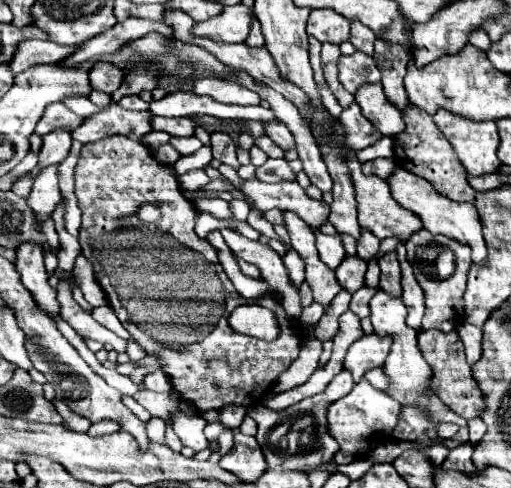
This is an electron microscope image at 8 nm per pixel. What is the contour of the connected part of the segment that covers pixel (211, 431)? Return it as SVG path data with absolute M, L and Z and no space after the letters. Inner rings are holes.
M219 422L208 423L204 429L204 434L209 442L218 442L218 438L224 431L231 431L233 434L240 432L239 428L230 429Z

